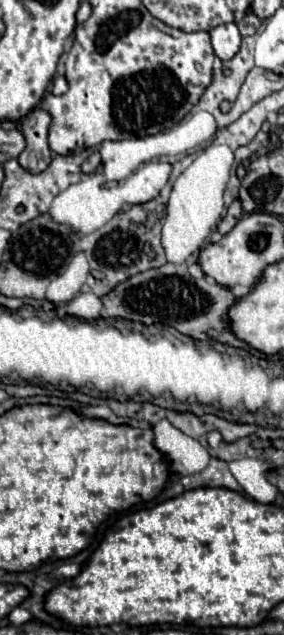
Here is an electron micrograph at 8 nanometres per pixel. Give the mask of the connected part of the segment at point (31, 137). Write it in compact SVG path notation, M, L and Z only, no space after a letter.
M34 108L20 122L20 132L26 138L26 148L18 156L18 162L28 172L42 172L52 160L52 152L46 140L48 126L50 126L50 116L42 108Z

